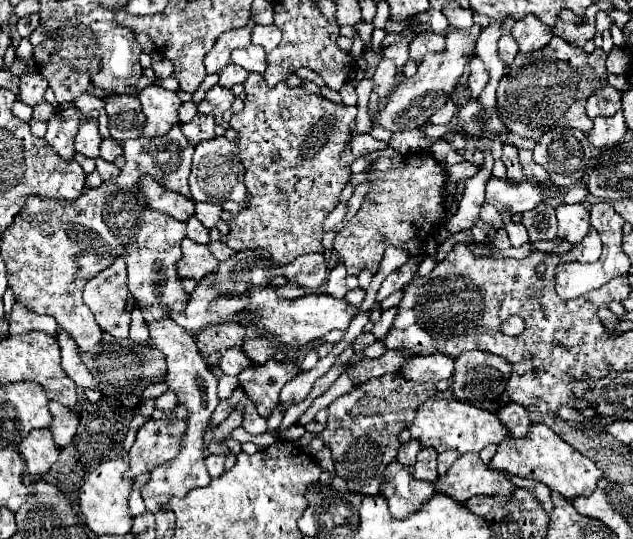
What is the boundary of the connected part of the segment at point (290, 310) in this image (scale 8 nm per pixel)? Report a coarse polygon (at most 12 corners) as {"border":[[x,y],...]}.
{"border":[[253,288],[247,318],[279,344],[347,330],[357,306],[329,294],[295,300]]}

